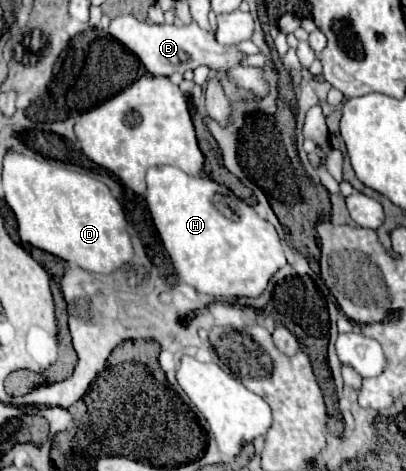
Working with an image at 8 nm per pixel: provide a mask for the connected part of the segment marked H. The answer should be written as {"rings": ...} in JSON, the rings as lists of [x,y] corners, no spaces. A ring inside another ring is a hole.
{"rings":[[[154,166],[146,172],[146,204],[178,278],[194,286],[198,292],[224,296],[226,300],[234,300],[238,296],[258,296],[266,288],[270,276],[286,264],[276,228],[260,218],[232,190],[210,178],[190,176],[172,166]]]}

